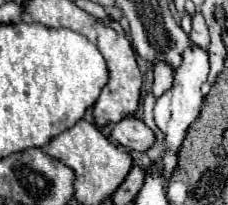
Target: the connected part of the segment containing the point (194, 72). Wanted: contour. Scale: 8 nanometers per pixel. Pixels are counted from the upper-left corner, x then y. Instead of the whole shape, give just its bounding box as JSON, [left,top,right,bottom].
[154,47,210,155]

